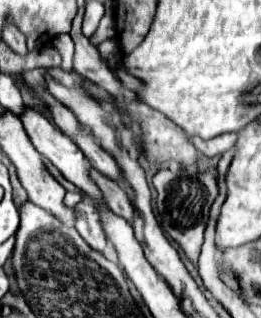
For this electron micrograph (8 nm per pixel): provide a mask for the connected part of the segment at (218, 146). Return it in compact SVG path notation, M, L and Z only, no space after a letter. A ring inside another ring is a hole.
M223 133L223 135L219 135L219 137L211 139L211 141L203 141L203 139L199 139L199 137L193 137L193 139L191 139L191 143L195 145L195 149L197 149L199 153L207 155L207 157L217 157L217 155L229 151L229 149L235 145L235 141L237 141L237 133Z

